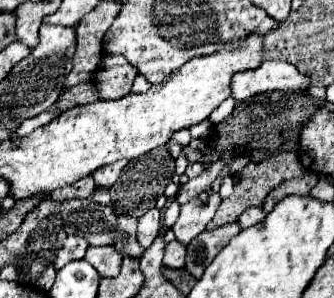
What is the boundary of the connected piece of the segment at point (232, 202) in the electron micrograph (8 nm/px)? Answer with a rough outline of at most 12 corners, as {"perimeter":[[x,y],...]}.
{"perimeter":[[297,153],[247,163],[207,229],[233,223],[305,173]]}

